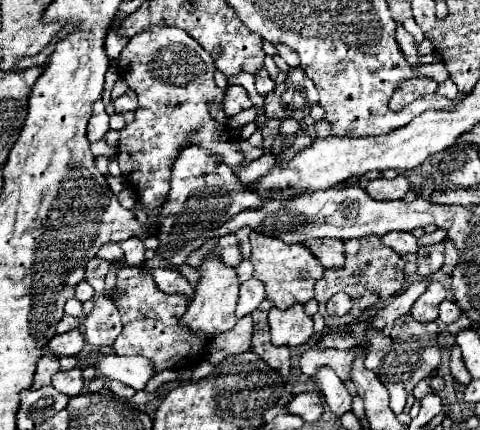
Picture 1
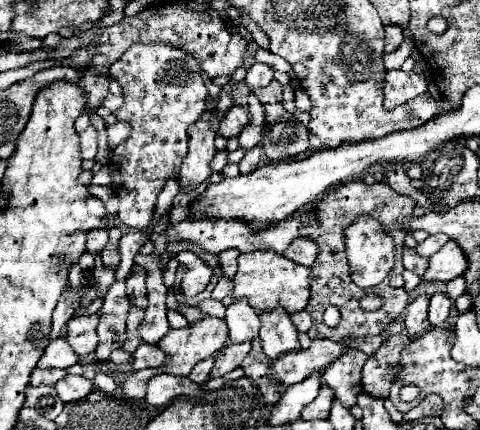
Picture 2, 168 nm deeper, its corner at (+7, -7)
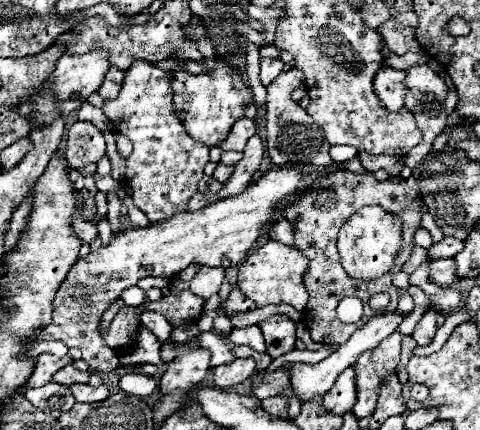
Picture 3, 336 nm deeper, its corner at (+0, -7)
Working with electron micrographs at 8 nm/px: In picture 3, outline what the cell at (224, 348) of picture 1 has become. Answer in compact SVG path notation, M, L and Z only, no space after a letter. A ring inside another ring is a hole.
M238 358L230 364L222 364L214 370L214 384L220 390L226 390L230 386L242 384L248 378L252 378L256 372L256 364L252 358Z

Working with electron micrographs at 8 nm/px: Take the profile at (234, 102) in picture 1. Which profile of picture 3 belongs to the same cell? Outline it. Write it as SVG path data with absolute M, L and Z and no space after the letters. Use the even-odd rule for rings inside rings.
M238 120L234 126L232 126L232 130L230 130L230 134L226 136L226 140L222 140L218 146L222 148L222 150L236 150L236 152L244 152L244 146L246 146L246 142L248 142L248 138L250 136L254 136L256 134L256 124L254 124L254 120Z

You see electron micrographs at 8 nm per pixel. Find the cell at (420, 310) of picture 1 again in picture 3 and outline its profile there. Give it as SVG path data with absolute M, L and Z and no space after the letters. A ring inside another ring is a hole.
M428 310L424 316L422 316L422 320L416 324L416 328L414 328L414 332L412 332L412 338L416 340L416 344L418 346L426 346L426 344L430 344L432 342L432 338L434 338L434 334L436 334L436 310Z

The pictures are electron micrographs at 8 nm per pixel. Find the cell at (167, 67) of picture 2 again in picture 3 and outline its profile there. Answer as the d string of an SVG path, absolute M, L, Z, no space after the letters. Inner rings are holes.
M150 62L132 64L126 70L120 94L116 100L104 100L102 112L114 124L114 130L124 134L134 144L132 156L126 160L126 186L132 190L134 204L148 220L160 222L176 212L186 212L188 202L196 192L198 180L204 176L210 148L190 138L172 110L172 88L168 72Z

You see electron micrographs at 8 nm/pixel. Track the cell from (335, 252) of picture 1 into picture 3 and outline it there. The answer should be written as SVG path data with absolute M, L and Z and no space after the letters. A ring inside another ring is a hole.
M276 218L272 222L272 228L268 230L268 236L270 240L278 240L282 244L288 244L288 246L294 246L294 228L292 224L286 220L286 218Z

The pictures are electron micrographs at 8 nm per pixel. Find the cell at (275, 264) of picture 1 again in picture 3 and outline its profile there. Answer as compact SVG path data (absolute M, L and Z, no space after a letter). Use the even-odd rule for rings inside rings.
M268 240L264 246L254 250L240 266L238 270L238 288L244 296L248 296L256 306L266 306L266 304L290 304L296 310L304 310L308 304L308 292L302 282L302 274L308 268L308 260L294 248L286 246L280 242Z

